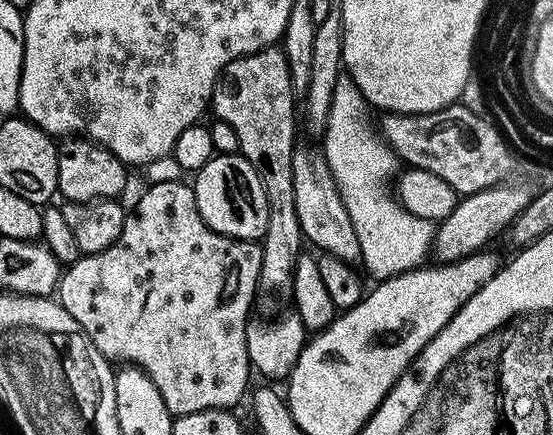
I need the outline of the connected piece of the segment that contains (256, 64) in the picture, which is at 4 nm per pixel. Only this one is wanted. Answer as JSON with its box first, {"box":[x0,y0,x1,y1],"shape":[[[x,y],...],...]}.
{"box":[210,47,305,319],"shape":[[[269,47],[259,49],[257,53],[251,53],[245,57],[239,57],[230,62],[230,64],[220,72],[220,78],[216,80],[216,86],[212,92],[210,102],[211,112],[216,112],[215,116],[221,121],[230,123],[230,127],[234,127],[234,132],[238,134],[238,143],[240,144],[240,154],[244,156],[254,167],[254,171],[258,171],[258,179],[262,179],[262,191],[266,191],[266,207],[268,214],[266,215],[266,235],[262,239],[262,271],[260,272],[260,283],[256,290],[256,300],[254,309],[261,318],[268,319],[273,315],[280,315],[285,312],[284,308],[292,305],[292,288],[294,287],[294,267],[302,252],[302,246],[305,244],[304,232],[300,229],[298,223],[298,203],[294,203],[294,167],[292,160],[294,159],[294,151],[298,148],[296,141],[296,129],[298,133],[298,101],[292,96],[292,88],[290,87],[290,67],[286,63],[286,55],[283,48]]]}

